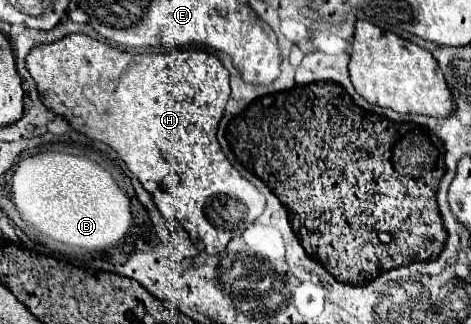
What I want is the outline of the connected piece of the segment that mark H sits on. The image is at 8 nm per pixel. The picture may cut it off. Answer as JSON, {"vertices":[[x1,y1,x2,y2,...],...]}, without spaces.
{"vertices":[[75,33,33,47,25,67,37,83,43,105,63,115,75,131,113,147,153,195,159,211,165,217,177,219,199,251,209,255,221,253,239,231,245,231,263,213,265,195,227,161,215,137,229,99,229,71,215,55,179,48,166,53,127,53,89,35]]}

